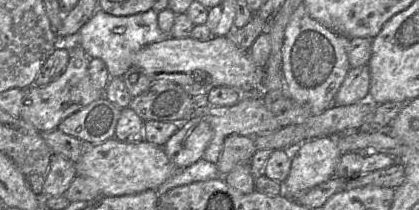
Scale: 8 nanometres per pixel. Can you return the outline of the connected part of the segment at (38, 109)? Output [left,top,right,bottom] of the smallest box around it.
[20,44,104,133]

